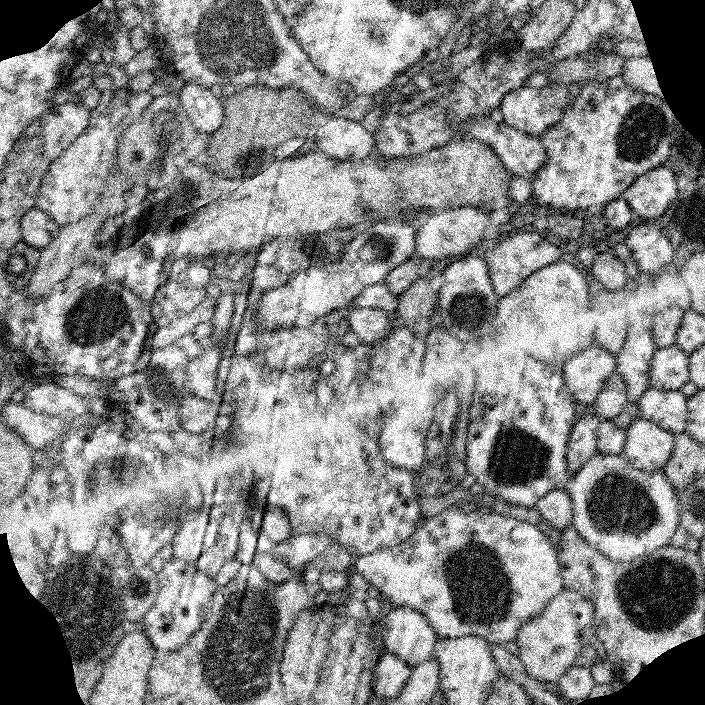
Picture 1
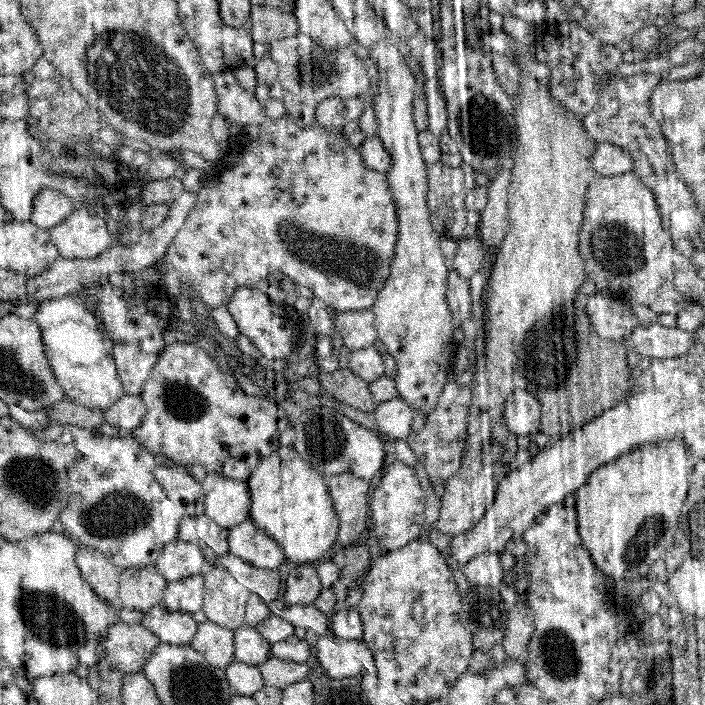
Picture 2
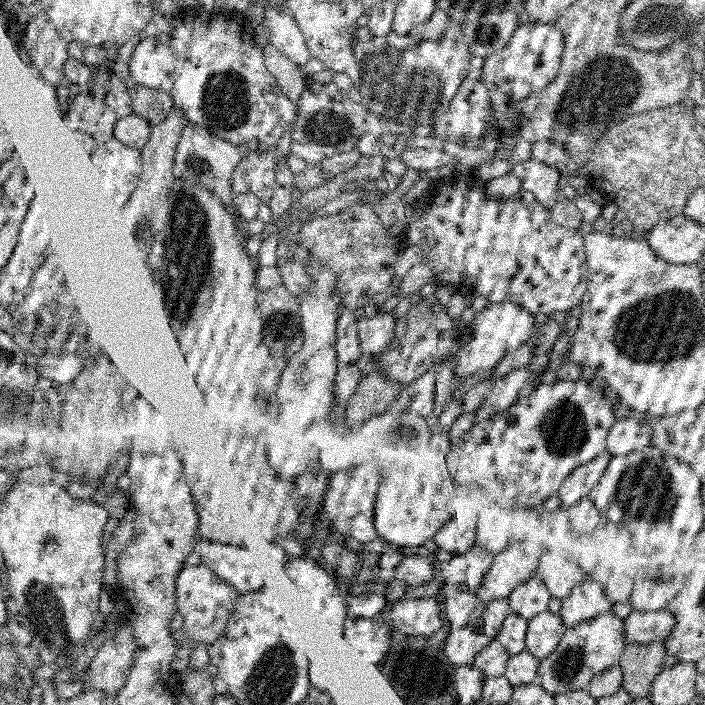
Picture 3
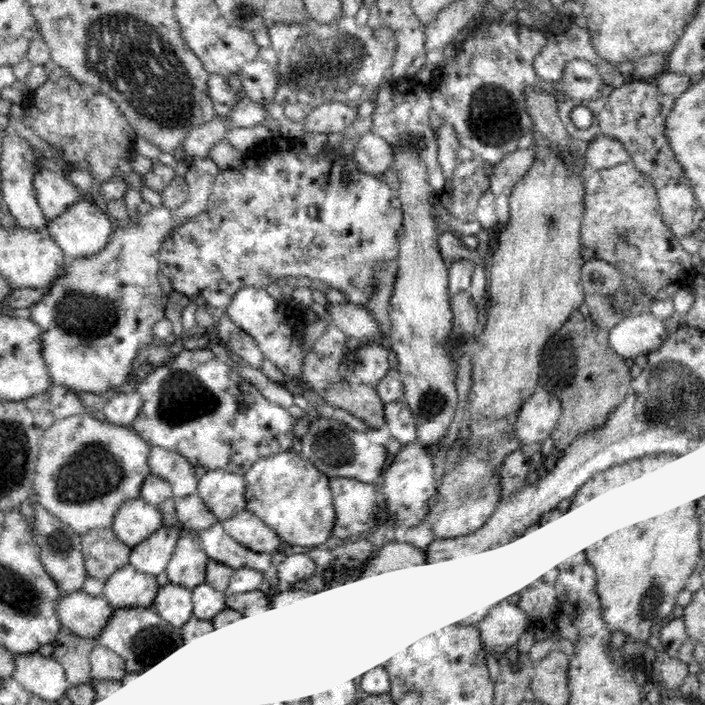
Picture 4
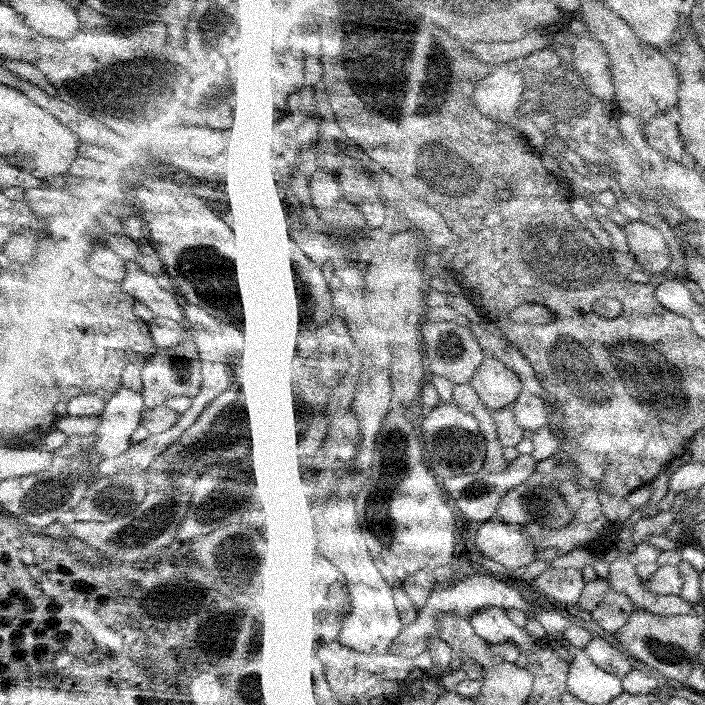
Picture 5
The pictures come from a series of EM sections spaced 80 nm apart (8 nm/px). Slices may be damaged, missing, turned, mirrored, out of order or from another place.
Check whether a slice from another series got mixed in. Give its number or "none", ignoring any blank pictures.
5

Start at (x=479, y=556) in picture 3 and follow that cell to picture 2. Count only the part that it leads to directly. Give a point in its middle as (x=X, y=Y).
(x=248, y=541)

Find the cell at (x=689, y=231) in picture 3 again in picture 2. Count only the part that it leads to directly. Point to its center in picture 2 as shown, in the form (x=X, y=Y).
(x=84, y=235)

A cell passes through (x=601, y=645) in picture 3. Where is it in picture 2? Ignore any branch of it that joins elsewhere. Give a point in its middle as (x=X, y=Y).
(x=186, y=682)

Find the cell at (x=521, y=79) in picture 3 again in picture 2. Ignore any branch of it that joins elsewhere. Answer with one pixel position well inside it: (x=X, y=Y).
(x=224, y=49)

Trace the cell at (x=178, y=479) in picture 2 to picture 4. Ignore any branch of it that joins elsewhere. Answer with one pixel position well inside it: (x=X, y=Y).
(x=168, y=465)

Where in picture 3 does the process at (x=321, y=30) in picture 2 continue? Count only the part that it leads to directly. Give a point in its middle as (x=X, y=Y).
(x=416, y=5)

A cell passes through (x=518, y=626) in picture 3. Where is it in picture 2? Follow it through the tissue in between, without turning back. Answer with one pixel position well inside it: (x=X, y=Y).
(x=249, y=646)

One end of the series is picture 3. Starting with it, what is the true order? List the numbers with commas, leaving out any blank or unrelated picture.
3, 1, 4, 2

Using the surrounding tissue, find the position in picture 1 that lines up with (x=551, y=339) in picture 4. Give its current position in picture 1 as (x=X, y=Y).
(x=231, y=180)

